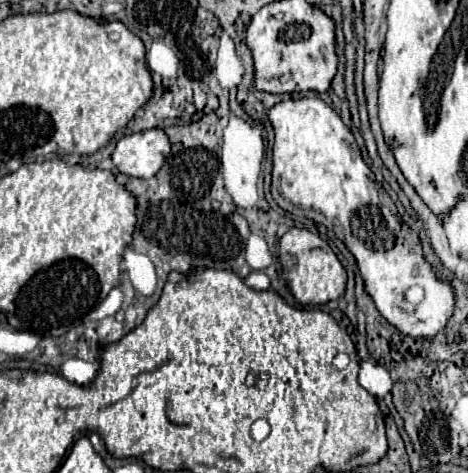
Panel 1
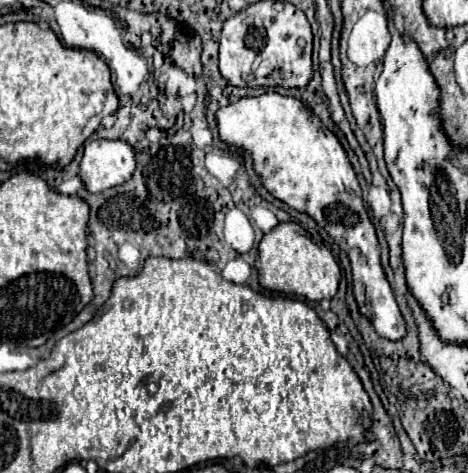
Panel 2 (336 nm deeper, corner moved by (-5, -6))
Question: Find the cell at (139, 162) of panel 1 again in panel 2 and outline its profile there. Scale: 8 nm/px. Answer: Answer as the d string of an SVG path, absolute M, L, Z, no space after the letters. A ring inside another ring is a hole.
M92 140L84 146L80 172L88 192L102 192L124 184L134 172L136 158L132 148L122 140Z

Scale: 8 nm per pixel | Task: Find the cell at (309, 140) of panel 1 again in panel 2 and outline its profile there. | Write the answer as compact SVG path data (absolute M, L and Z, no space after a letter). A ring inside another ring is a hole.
M278 92L248 96L222 106L216 110L216 122L222 142L252 154L254 170L262 186L290 208L312 216L348 254L360 314L372 322L382 338L400 340L406 334L406 322L384 276L376 230L362 204L356 172L338 138L328 132L320 124L320 118L298 98Z

